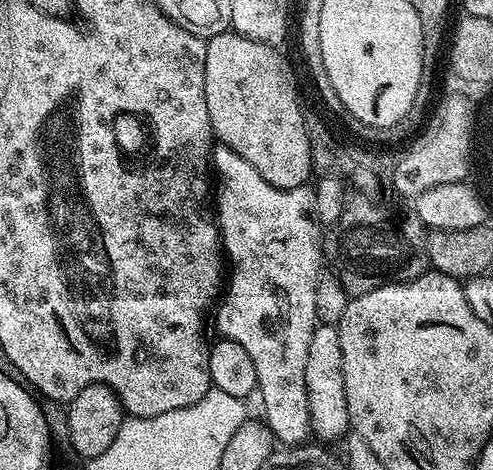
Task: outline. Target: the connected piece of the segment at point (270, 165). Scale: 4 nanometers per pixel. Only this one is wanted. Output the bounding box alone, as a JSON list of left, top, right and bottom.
[205,30,313,188]

